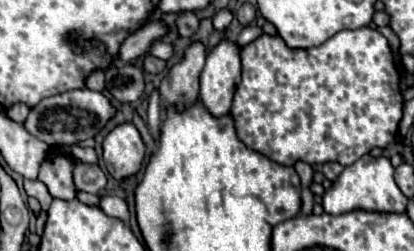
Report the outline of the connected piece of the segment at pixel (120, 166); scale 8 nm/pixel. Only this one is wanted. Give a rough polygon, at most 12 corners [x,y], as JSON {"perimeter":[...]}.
{"perimeter":[[134,124],[104,138],[112,178],[136,176],[146,146]]}

